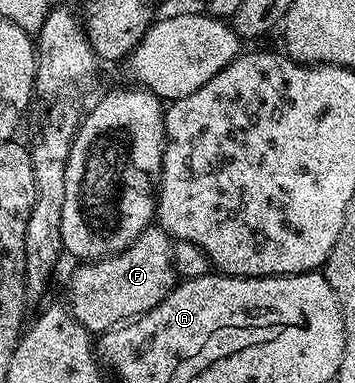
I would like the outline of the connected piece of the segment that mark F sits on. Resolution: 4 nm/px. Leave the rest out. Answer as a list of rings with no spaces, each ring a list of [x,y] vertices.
[[[161,227],[141,233],[124,251],[113,257],[79,264],[70,277],[68,308],[92,335],[101,335],[135,317],[143,316],[169,295],[176,284],[174,261],[170,258],[172,238]]]

